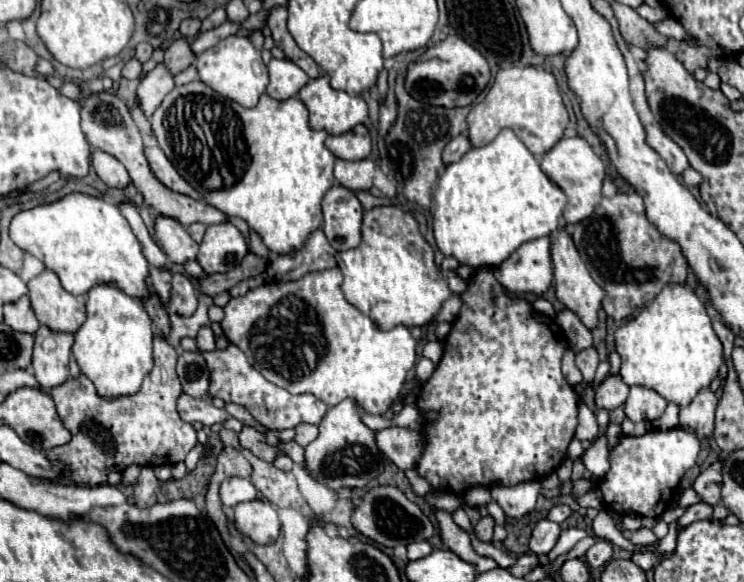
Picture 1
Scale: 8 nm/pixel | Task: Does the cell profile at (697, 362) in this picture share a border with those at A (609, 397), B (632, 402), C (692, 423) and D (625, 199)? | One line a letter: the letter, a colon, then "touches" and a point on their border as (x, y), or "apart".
A: touches (623, 381)
B: touches (652, 389)
C: touches (695, 395)
D: touches (653, 298)

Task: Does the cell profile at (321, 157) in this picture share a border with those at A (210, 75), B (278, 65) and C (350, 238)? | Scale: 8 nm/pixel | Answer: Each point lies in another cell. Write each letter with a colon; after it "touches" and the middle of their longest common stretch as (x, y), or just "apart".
A: touches (227, 95)
B: touches (280, 99)
C: touches (321, 203)

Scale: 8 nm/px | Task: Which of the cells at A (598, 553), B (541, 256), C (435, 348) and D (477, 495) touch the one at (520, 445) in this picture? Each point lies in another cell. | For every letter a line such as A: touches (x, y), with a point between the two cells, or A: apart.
A: apart
B: touches (503, 286)
C: touches (442, 354)
D: touches (475, 485)

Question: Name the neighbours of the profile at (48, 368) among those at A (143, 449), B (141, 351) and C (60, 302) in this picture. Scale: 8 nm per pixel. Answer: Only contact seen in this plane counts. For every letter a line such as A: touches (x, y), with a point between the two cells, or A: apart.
A: touches (58, 384)
B: touches (73, 345)
C: touches (57, 330)

